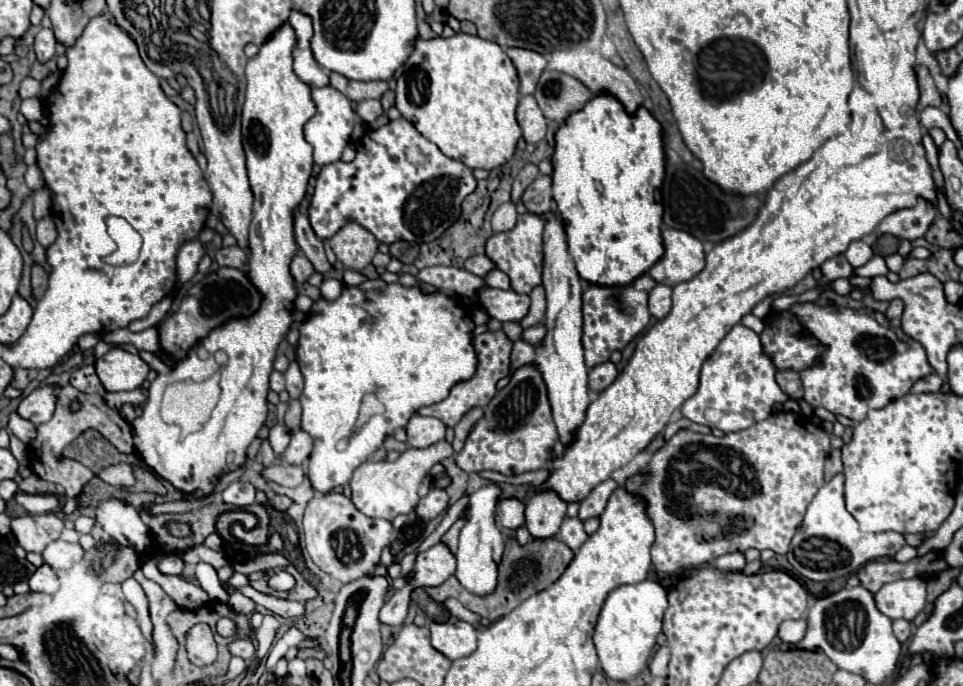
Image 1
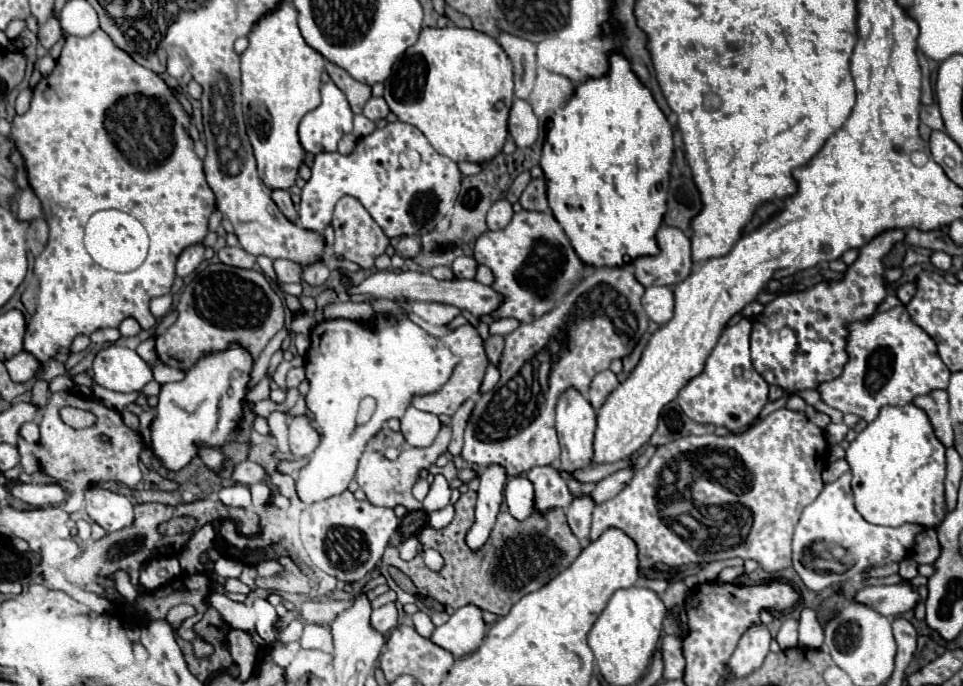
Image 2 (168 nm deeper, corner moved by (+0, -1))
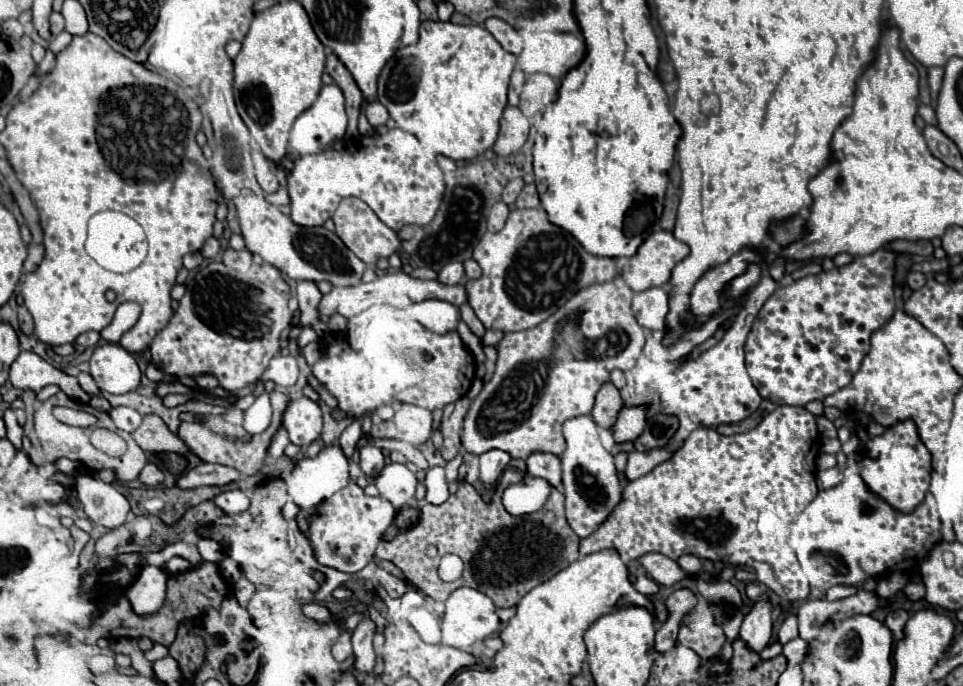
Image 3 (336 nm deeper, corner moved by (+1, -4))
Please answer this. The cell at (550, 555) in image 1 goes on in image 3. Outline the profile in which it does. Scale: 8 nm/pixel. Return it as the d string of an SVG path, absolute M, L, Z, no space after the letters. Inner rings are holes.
M511 468L501 474L489 502L485 502L471 484L461 484L461 488L443 504L425 504L421 508L419 522L413 528L397 534L389 542L381 540L375 552L377 558L391 560L397 568L401 568L405 578L415 588L435 600L445 600L455 588L469 586L487 594L499 608L515 606L531 588L549 580L553 574L567 568L579 558L581 538L573 534L565 520L565 498L557 488L551 490L551 496L541 510L533 514L511 516L501 504L501 494L511 484L511 474ZM429 546L437 548L437 556L427 556ZM447 552L461 556L461 560L465 562L465 580L463 576L455 582L439 580L437 566L441 556L445 556Z

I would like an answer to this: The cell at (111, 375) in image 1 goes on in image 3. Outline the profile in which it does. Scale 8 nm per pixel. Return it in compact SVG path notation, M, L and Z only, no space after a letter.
M119 344L97 346L89 364L89 374L103 392L125 394L137 390L141 382L141 370L135 358Z

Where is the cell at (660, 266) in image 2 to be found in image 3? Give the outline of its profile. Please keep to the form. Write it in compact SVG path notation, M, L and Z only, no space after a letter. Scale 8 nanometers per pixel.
M667 230L651 232L639 246L637 254L627 260L621 278L629 284L633 292L643 292L653 286L663 286L677 262L689 254L689 248L675 240Z

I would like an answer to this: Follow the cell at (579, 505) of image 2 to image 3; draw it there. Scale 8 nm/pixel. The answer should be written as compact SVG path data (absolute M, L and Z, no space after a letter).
M577 416L565 422L563 436L567 440L567 450L561 456L563 462L563 488L565 488L565 514L567 522L579 538L593 534L605 518L621 502L623 486L617 478L613 456L601 446L597 424L589 416Z

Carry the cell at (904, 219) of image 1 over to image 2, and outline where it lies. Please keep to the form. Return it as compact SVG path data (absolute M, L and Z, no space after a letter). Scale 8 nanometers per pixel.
M904 229L884 231L860 249L860 257L848 267L844 281L820 283L802 293L776 297L766 305L760 319L754 317L750 339L752 363L766 383L778 385L790 393L798 389L814 389L842 373L842 367L848 361L844 349L848 335L846 325L870 317L878 303L886 297L882 257L898 241L904 241Z

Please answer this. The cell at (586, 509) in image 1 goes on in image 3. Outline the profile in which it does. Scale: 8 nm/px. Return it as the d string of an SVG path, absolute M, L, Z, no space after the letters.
M669 442L663 448L651 448L647 452L631 452L629 460L627 460L627 468L625 468L629 480L645 476L649 470L653 470L661 462L669 460L673 456L673 450L679 450L679 448L681 448L681 444Z

